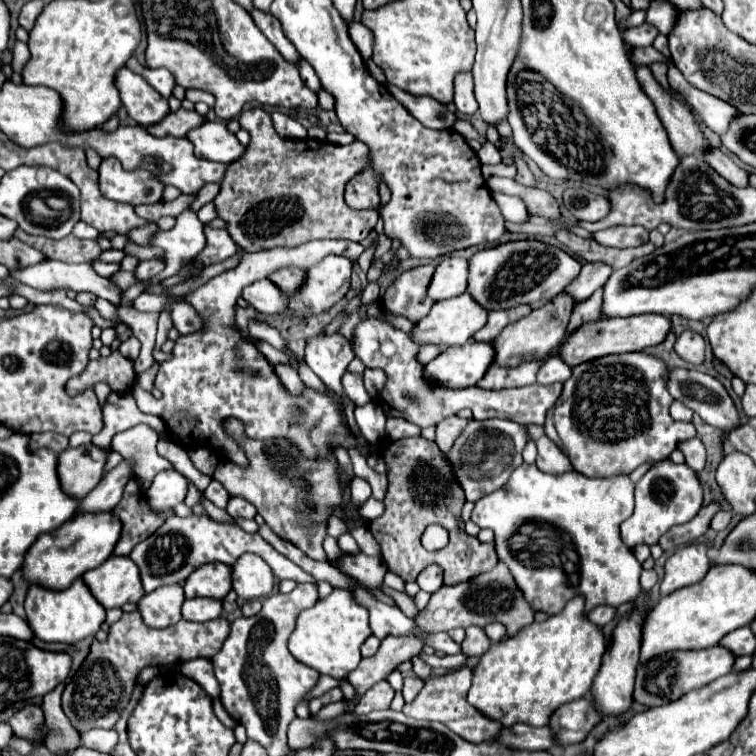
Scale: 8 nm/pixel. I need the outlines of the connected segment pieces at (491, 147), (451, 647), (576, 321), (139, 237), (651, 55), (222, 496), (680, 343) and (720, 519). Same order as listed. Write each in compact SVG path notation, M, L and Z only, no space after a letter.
M488 140L481 146L480 150L477 152L477 156L481 164L498 164L502 162L499 151L495 145Z
M424 633L422 639L424 639L430 647L434 647L436 651L444 651L446 655L460 653L460 645L454 643L454 641L448 637L448 633L430 633L430 635Z
M598 289L592 297L588 297L586 301L576 303L572 317L570 317L570 325L568 331L578 329L582 323L590 323L590 321L598 321L602 315L602 289Z
M150 223L150 225L142 227L140 231L132 231L132 233L130 233L130 239L136 241L138 245L148 245L148 247L150 247L150 245L152 245L150 239L152 239L152 235L154 235L156 231L158 231L158 225L156 225L156 223Z
M650 45L650 47L638 47L638 49L634 51L634 55L632 55L632 61L634 61L634 63L642 63L642 65L650 65L650 63L656 63L656 61L660 61L660 63L670 63L670 57L662 55L658 49L654 49L654 47Z
M212 479L204 492L204 495L215 506L224 510L226 509L230 498L229 493L226 491L226 489L224 489L223 485L215 479Z
M684 331L684 333L678 337L674 349L676 349L676 353L678 353L684 361L688 361L688 363L692 363L692 365L700 365L700 363L704 361L704 339L702 339L700 333Z
M718 511L718 513L714 515L710 527L712 527L714 531L722 531L722 529L726 529L726 527L730 525L730 521L732 521L732 511Z

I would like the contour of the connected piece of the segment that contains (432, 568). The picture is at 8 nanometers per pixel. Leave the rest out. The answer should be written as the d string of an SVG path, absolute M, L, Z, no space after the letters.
M432 563L432 565L428 565L428 567L424 567L420 571L416 583L420 585L422 591L434 593L434 591L438 591L438 587L442 587L442 573L444 573L442 567L438 567L438 565Z

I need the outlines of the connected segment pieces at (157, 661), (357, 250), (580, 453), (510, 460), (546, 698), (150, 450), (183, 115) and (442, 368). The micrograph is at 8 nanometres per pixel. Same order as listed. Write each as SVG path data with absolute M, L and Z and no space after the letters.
M138 611L124 613L122 619L110 627L108 641L92 641L88 657L66 683L66 689L62 693L62 709L78 733L86 733L88 729L114 729L132 697L138 673L142 669L178 665L198 657L210 659L222 647L228 631L230 623L224 617L206 623L182 619L176 625L154 629L142 621L142 615Z
M322 239L310 241L302 247L274 247L270 251L244 253L234 269L220 273L206 285L184 295L184 301L188 301L204 321L204 329L178 337L172 351L174 359L160 363L154 387L162 391L161 398L157 399L151 392L141 388L134 388L132 394L139 409L160 417L172 435L170 439L178 445L188 449L206 445L222 459L240 467L248 467L248 459L234 439L228 439L224 433L222 421L226 417L238 417L244 423L250 439L288 439L288 443L294 445L306 459L326 459L336 447L358 449L360 441L346 425L346 395L338 395L332 389L320 393L308 385L304 385L300 395L292 395L282 385L270 361L250 339L236 331L234 325L236 299L242 295L244 287L252 285L254 281L266 279L274 271L290 265L310 269L330 253L344 255L354 261L362 251L364 247L356 241Z
M644 351L606 355L592 359L590 363L580 363L572 369L572 377L564 383L564 391L558 397L556 405L548 411L544 431L572 461L574 471L586 477L630 475L642 463L668 459L678 443L696 437L692 423L674 421L670 417L668 409L674 397L668 391L668 375L668 365L660 357L646 355Z
M484 419L484 421L472 421L466 431L456 439L454 447L448 453L450 465L454 467L454 475L458 483L462 483L462 489L466 493L468 501L478 501L480 497L500 489L508 483L512 471L520 467L522 451L528 443L526 425L512 423L506 419Z
M576 595L560 613L550 615L544 623L534 621L516 635L504 637L496 645L492 643L474 667L468 701L504 727L514 723L544 727L560 705L588 695L604 653L604 633L586 617L584 597Z
M138 425L112 437L112 449L134 465L136 477L152 481L160 471L174 469L174 465L156 453L158 435L146 425Z
M180 107L176 113L170 113L162 123L158 123L158 127L148 127L148 131L158 137L186 137L190 129L200 127L204 121L206 119L196 111L186 111Z
M470 341L470 343L466 343L466 347L452 347L450 351L442 351L434 361L426 363L424 375L436 385L442 385L448 389L466 389L470 385L476 385L476 381L490 367L492 359L494 359L494 347L490 343Z

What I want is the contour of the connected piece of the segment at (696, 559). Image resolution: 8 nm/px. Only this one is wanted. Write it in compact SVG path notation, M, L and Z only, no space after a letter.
M692 543L684 545L668 557L664 565L664 579L660 583L660 595L670 595L676 589L696 585L704 579L710 569L710 559L706 555L706 545Z

